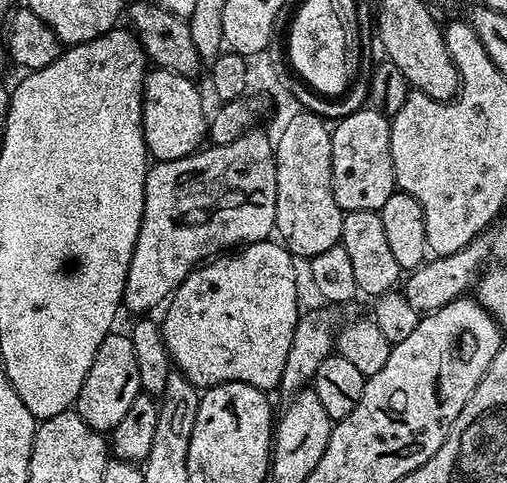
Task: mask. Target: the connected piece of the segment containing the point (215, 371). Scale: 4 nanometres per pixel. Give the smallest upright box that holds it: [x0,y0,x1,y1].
[160,240,300,392]

